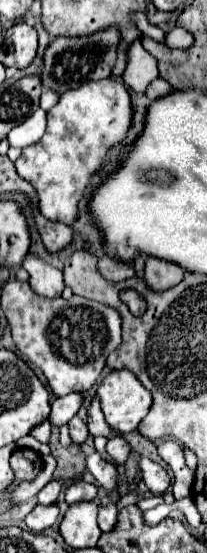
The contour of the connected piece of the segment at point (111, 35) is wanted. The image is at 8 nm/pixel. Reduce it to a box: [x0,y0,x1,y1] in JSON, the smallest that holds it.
[40,25,120,95]

